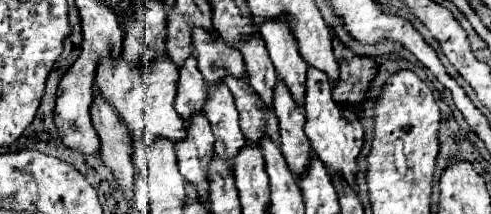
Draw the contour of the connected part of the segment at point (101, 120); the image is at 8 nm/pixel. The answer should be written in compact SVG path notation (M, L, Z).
M95 88L91 104L91 120L101 140L99 156L115 174L117 182L125 192L125 198L129 198L129 194L133 194L133 176L135 176L135 166L131 160L131 142L127 142L129 130L121 122L117 110L105 100L99 88Z

